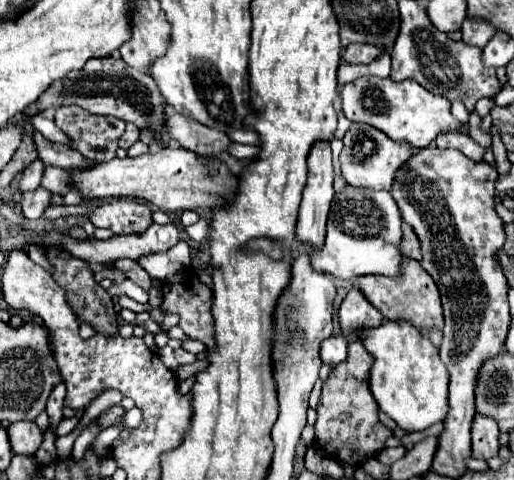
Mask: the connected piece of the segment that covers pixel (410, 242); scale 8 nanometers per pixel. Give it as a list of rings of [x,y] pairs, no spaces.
[[[403,223],[403,233],[405,233],[405,241],[401,243],[401,249],[405,251],[407,257],[411,257],[411,259],[415,259],[415,261],[421,261],[419,239],[417,239],[417,235],[413,235],[413,229],[411,229],[407,223]]]

